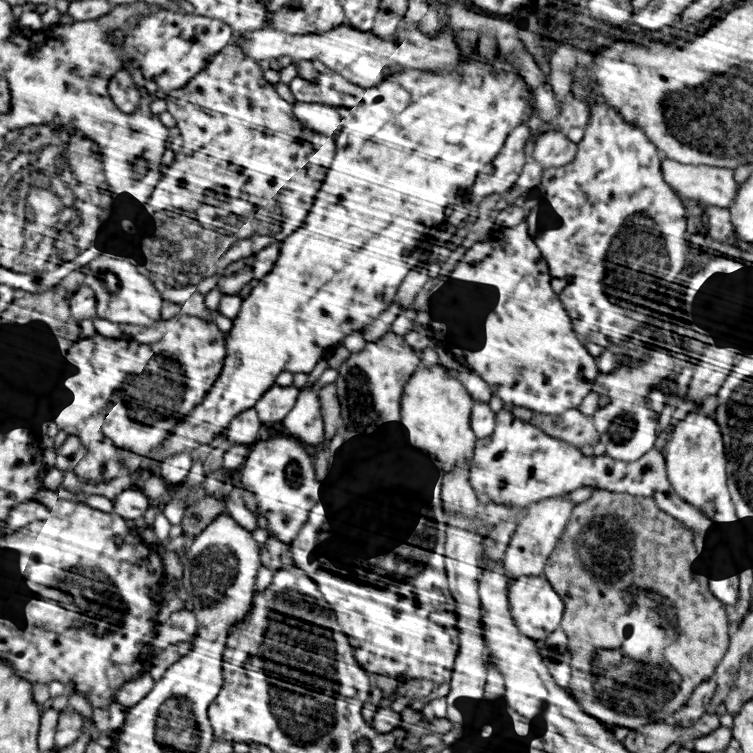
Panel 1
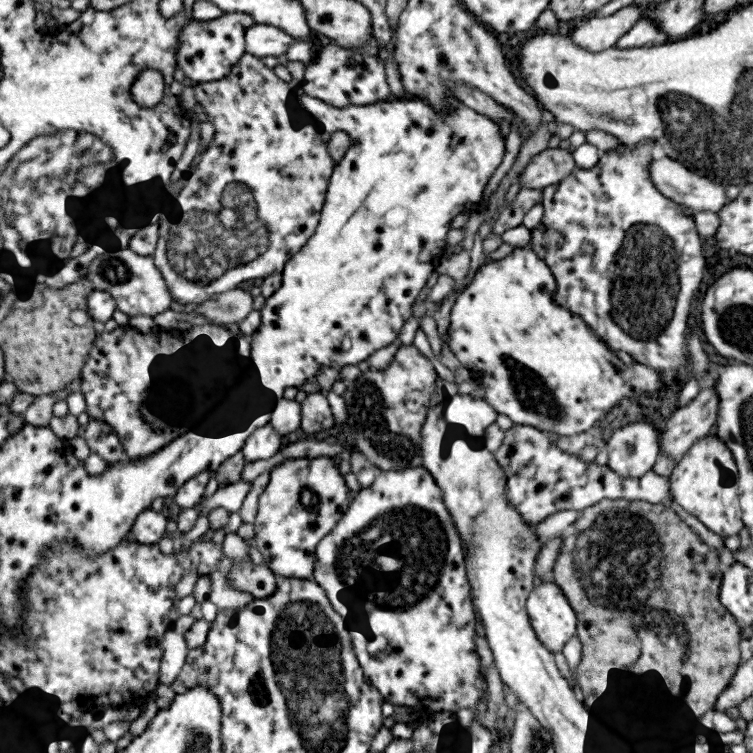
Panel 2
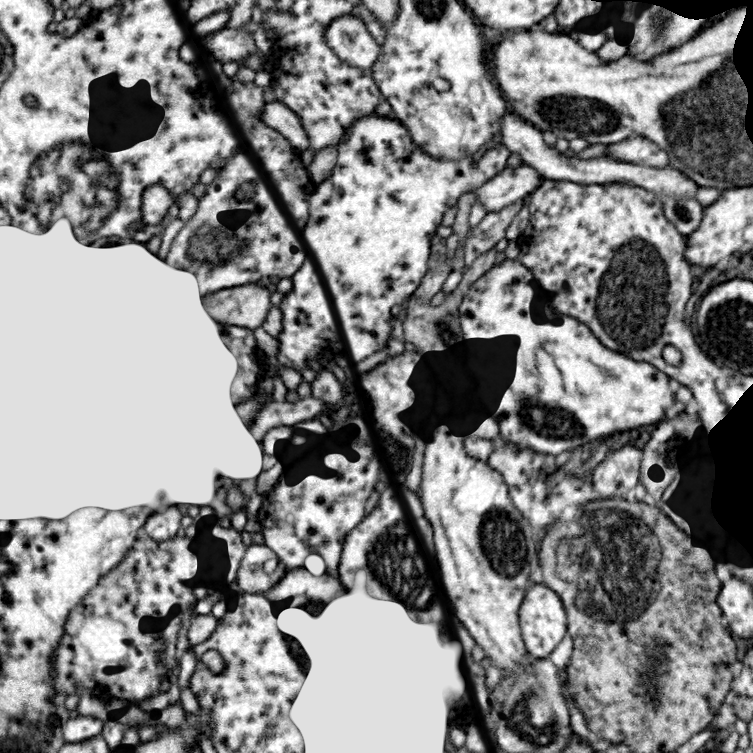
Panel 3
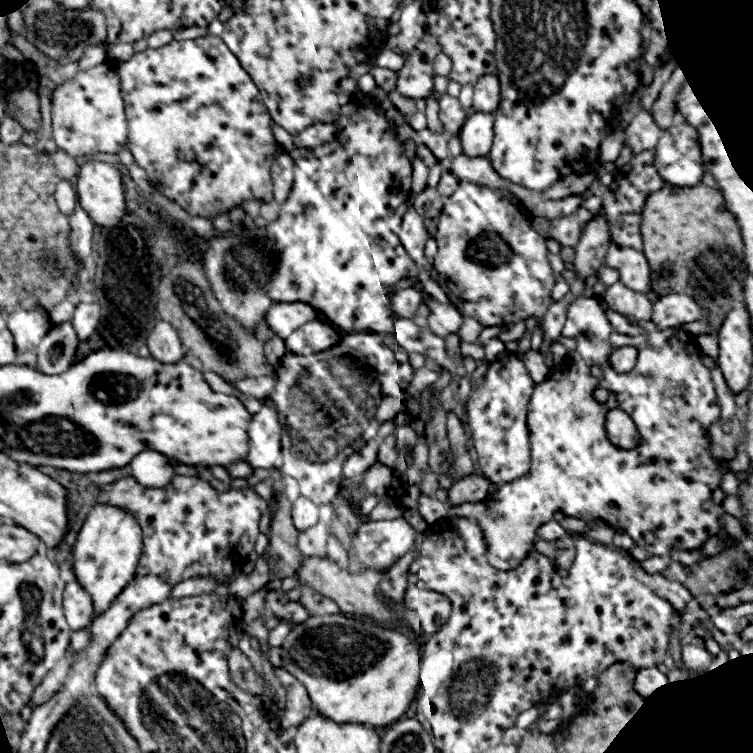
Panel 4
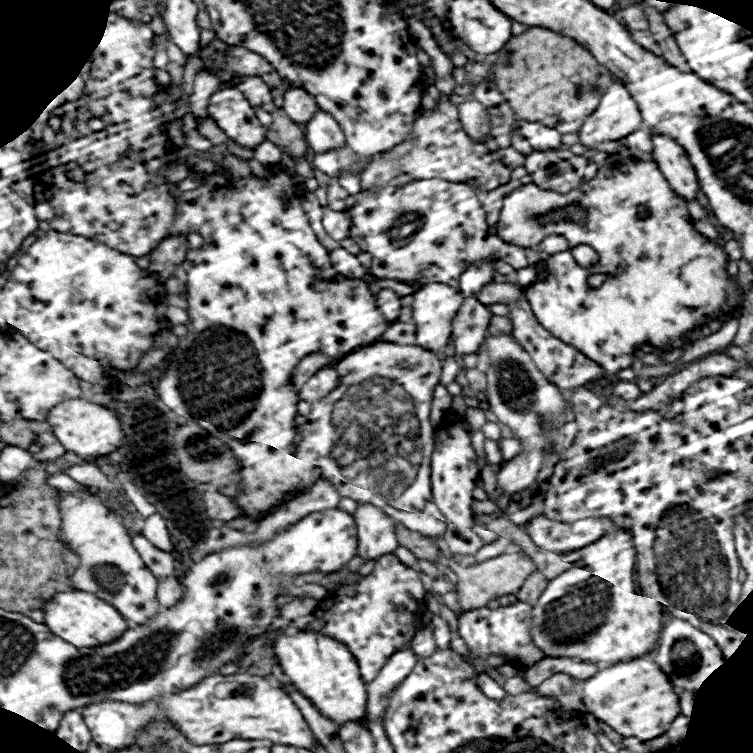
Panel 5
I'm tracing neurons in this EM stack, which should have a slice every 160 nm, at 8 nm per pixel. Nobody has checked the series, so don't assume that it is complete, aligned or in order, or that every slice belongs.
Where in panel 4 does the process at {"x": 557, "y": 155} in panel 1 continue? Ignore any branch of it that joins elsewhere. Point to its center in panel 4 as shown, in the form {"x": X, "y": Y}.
{"x": 378, "y": 544}

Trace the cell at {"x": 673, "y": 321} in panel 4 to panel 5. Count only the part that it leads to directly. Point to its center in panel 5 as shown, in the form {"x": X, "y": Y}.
{"x": 615, "y": 116}

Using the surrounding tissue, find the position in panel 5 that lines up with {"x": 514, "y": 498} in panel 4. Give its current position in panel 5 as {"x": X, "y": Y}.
{"x": 593, "y": 389}

